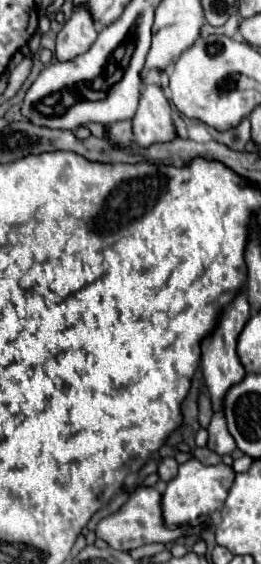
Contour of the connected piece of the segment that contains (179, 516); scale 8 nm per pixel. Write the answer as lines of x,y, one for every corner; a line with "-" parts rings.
189,459
187,463
179,465
179,473
173,481
167,483
163,491
163,519
167,525
185,525
193,523
199,517
213,515
215,511
221,511
227,493
235,481
235,471
233,467
225,463
217,465
203,465
197,459

